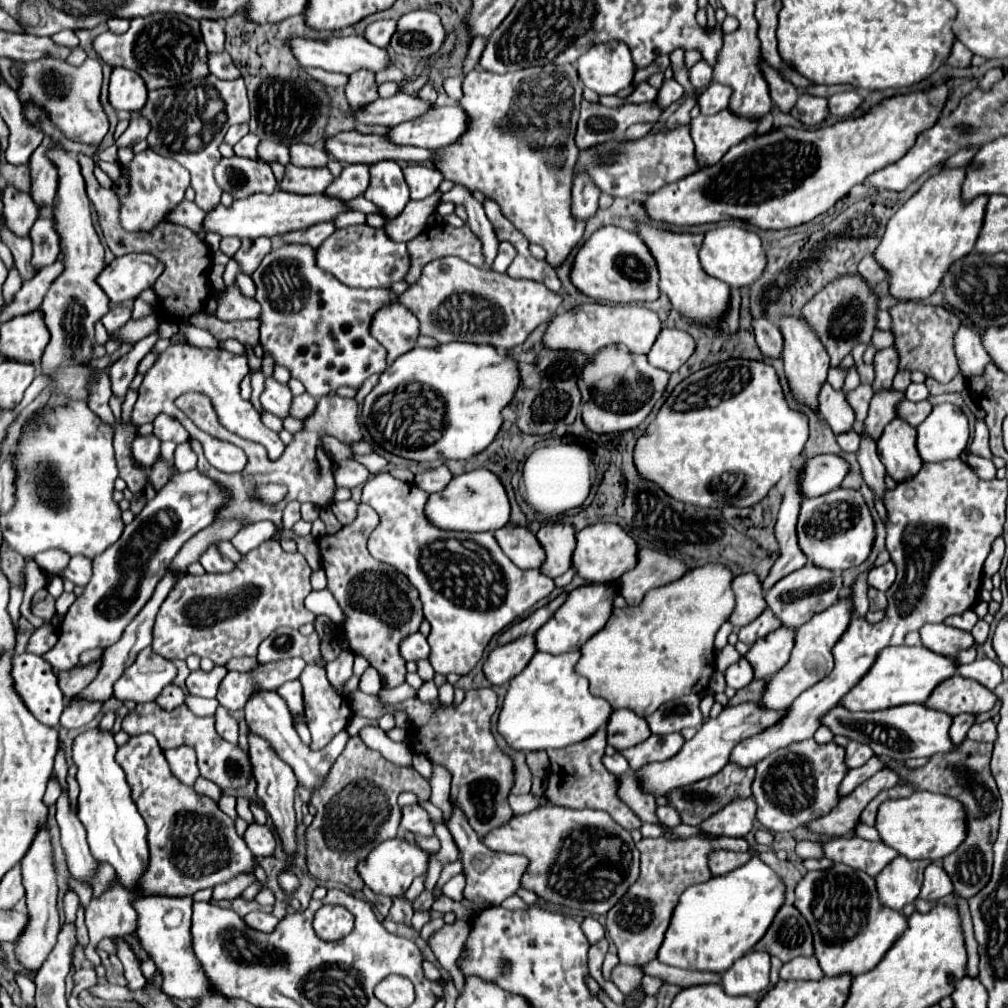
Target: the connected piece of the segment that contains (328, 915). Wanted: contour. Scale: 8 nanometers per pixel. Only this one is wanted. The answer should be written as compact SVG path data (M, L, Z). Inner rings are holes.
M324 904L314 916L314 930L324 940L340 940L354 927L354 916L343 906Z

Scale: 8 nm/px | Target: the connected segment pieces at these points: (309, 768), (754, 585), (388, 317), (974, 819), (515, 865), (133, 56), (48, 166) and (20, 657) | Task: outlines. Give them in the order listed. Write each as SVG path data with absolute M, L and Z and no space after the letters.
M262 690L262 694L254 694L254 698L250 698L250 702L246 702L244 706L246 710L246 722L248 722L248 728L256 734L260 734L262 738L266 738L272 748L278 752L278 756L288 762L300 782L302 788L306 788L308 792L312 790L318 790L318 786L322 786L326 774L330 772L334 760L342 754L346 742L348 742L348 732L342 730L328 746L324 746L322 750L310 750L302 740L300 736L296 734L294 726L292 726L292 718L290 718L290 712L288 712L288 706L286 702L282 702L282 698L276 694L276 692L266 692Z
M754 572L736 576L732 580L732 590L736 592L736 608L730 616L730 622L740 628L750 624L754 618L758 618L766 608L764 590L762 590L762 582Z
M394 302L390 306L382 306L382 310L374 314L370 334L388 350L388 366L392 366L398 356L416 346L418 320L410 310Z
M964 740L958 750L952 750L950 754L934 754L924 766L920 768L906 768L890 758L880 758L884 762L886 768L890 770L898 770L898 774L902 774L902 782L890 790L884 790L882 794L878 794L862 812L860 822L874 826L874 818L878 812L878 806L886 800L898 798L898 796L906 796L912 792L920 792L920 790L930 790L930 792L940 792L940 794L948 794L952 798L958 798L960 802L964 802L966 808L966 838L962 842L962 846L958 846L958 850L954 850L954 854L942 858L942 868L946 870L946 874L950 876L952 884L954 884L954 894L962 896L962 898L972 898L976 892L980 892L992 874L992 844L996 840L998 834L998 822L1000 822L1000 794L996 788L996 782L992 778L990 772L990 756L992 756L992 744L990 742L972 742L972 740Z
M454 808L454 814L448 822L450 834L460 850L460 862L462 862L462 872L466 876L466 888L464 888L464 896L468 900L472 900L478 908L486 908L486 906L500 906L508 896L512 896L518 888L520 888L520 880L522 874L526 872L528 860L524 856L512 856L512 854L502 854L502 852L494 852L490 848L486 848L480 840L478 834L474 834L472 826L468 824L466 816Z
M150 14L146 18L134 18L126 34L112 34L110 30L100 34L94 40L94 50L98 58L112 68L126 66L138 72L144 78L148 90L178 86L210 74L206 64L208 50L202 42L200 24L198 20L184 14Z
M46 136L44 142L38 146L38 150L34 150L34 154L30 158L30 180L32 180L30 196L40 206L40 210L42 208L50 208L54 204L54 196L56 196L56 188L58 188L56 168L44 156L44 152L50 148L50 144L56 146L56 142L52 142Z
M14 654L12 656L12 680L14 680L14 690L16 694L24 700L24 706L46 726L58 726L60 714L66 706L66 698L58 688L58 680L56 674L52 672L50 664L36 656L36 654Z

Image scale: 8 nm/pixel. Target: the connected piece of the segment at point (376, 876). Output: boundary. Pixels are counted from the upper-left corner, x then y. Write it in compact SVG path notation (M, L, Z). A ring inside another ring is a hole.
M386 840L382 844L378 844L368 856L366 856L366 866L358 866L358 874L364 880L364 884L368 888L372 888L372 892L376 894L384 894L384 896L402 896L408 886L412 884L412 880L420 874L424 874L428 870L428 856L426 852L422 852L416 844L410 844L406 840Z

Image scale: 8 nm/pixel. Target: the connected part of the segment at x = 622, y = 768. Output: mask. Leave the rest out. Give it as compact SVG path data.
M622 754L604 756L604 762L602 762L602 764L606 766L606 770L614 772L616 776L620 776L620 774L624 774L624 772L628 772L628 770L630 770L630 766L628 766L628 762L626 762L626 758L624 758Z

